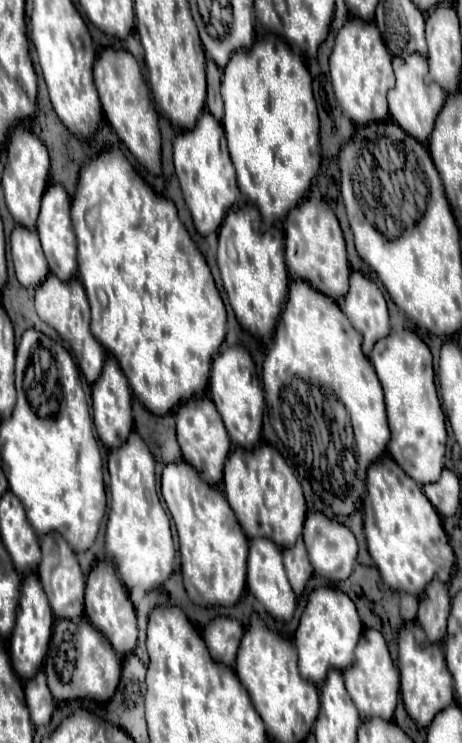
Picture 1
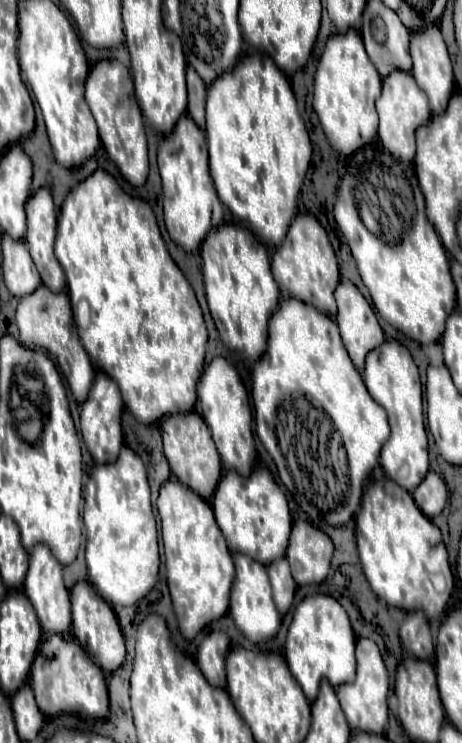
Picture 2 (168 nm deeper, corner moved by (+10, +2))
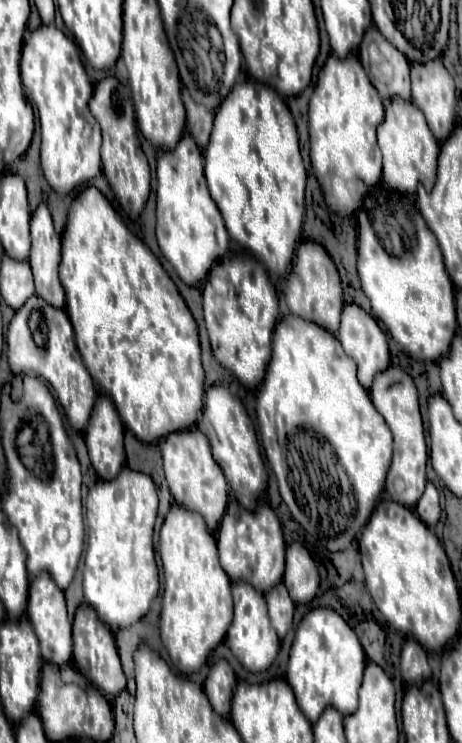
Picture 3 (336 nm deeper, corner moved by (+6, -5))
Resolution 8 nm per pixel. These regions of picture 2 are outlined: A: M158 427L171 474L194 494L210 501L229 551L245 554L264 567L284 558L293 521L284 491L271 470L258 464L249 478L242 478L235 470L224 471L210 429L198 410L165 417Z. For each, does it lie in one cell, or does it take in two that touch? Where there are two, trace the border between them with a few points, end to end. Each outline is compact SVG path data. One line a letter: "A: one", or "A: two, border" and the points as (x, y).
A: two, border (224, 471), (217, 486), (210, 500)

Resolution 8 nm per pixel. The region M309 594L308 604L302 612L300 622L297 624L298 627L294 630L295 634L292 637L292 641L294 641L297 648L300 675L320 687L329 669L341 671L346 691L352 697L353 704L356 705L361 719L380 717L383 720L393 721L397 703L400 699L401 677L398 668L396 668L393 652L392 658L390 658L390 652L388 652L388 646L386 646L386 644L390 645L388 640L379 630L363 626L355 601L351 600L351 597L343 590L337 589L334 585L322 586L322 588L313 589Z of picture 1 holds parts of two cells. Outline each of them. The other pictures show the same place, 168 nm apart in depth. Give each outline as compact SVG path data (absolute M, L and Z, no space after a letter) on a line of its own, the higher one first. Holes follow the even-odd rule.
M336 586L317 587L309 593L308 604L302 612L300 622L292 637L297 648L297 660L300 675L310 680L317 687L322 685L329 669L344 671L353 664L355 649L365 630L357 605L343 590Z
M365 628L355 649L353 664L348 665L348 668L342 671L346 691L352 697L361 719L380 717L383 720L393 721L400 699L401 677L398 668L396 668L393 652L392 658L390 658L386 644L390 645L379 630Z

